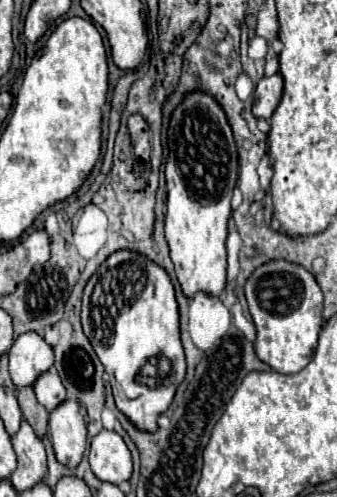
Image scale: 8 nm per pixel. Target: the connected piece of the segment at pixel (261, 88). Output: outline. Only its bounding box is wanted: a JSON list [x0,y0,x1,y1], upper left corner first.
[252,73,284,119]

